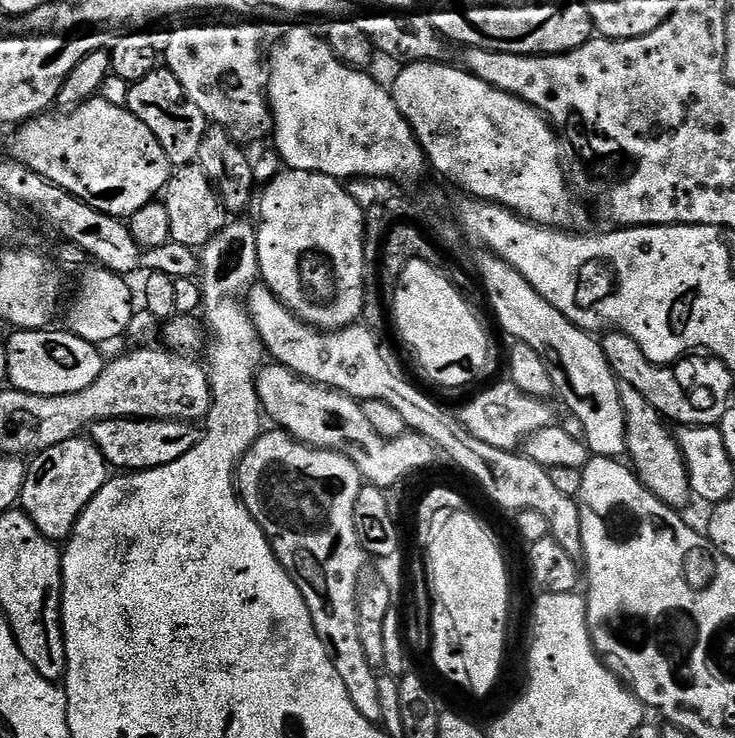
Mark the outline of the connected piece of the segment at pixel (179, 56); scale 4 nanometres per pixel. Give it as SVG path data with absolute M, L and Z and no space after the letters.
M232 22L236 24L188 24L185 28L180 28L168 40L168 49L163 49L162 56L166 59L166 66L174 74L174 78L178 78L178 82L182 82L182 90L186 90L186 94L190 98L190 102L194 102L194 106L198 106L198 110L202 110L202 114L215 127L226 130L226 134L230 136L232 141L235 141L241 146L249 146L255 140L260 140L269 135L272 130L272 113L268 111L268 97L266 89L268 87L268 73L265 65L262 63L262 56L260 60L260 47L264 44L264 32L259 23L256 22Z

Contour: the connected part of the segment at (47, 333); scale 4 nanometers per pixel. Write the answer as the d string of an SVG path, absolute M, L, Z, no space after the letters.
M48 328L16 330L6 342L7 383L17 392L39 396L65 396L86 390L102 374L106 363L97 345L84 341L69 330L52 332Z

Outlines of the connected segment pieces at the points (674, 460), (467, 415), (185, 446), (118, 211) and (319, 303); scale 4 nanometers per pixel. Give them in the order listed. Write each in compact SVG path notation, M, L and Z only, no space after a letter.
M621 387L620 401L624 411L627 463L650 494L671 508L684 510L692 496L692 487L680 447L676 445L669 425L662 419L658 409L650 406L642 394L638 394L638 390Z
M510 382L503 383L478 393L461 410L458 420L474 438L481 439L490 446L516 450L535 432L550 426L554 422L554 416L552 416L551 403L548 400L539 400L537 396L527 396L522 390L518 390L518 386Z
M98 420L90 428L90 439L116 470L143 470L166 466L200 443L201 429L186 420Z
M103 98L87 100L72 112L49 110L33 116L8 134L7 155L11 159L34 170L34 174L42 174L42 178L54 182L54 186L74 194L107 216L130 218L142 210L142 206L153 203L163 193L174 171L174 165L166 158L166 150L158 146L158 138L150 134L150 129L127 108L110 106Z
M282 170L273 180L267 181L263 185L264 193L259 193L258 204L260 200L260 224L255 225L256 230L256 249L258 250L258 262L260 263L260 270L258 273L259 279L271 290L273 295L277 297L299 319L303 324L311 324L312 327L321 329L325 332L337 332L340 328L349 328L350 325L357 323L361 319L360 315L364 312L364 216L366 216L365 209L358 206L358 202L354 202L354 198L350 198L347 187L341 181L330 178L326 174L318 174L317 172L307 172L306 170Z

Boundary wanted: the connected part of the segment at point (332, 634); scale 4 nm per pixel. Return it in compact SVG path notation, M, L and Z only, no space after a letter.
M283 430L271 431L265 431L255 440L236 465L236 491L240 501L244 503L244 509L268 535L278 562L286 570L286 574L290 574L294 586L298 586L310 610L314 630L318 638L322 638L322 646L326 646L330 662L334 662L334 670L338 670L346 685L350 702L354 702L354 707L358 714L362 714L362 718L379 722L382 718L382 701L378 699L380 676L377 669L366 662L362 638L358 638L356 595L360 593L362 577L365 575L364 563L369 563L370 560L368 553L358 542L358 533L354 531L354 502L358 502L362 477L354 462L350 462L350 458L346 458L341 452L310 448L307 444L293 440Z

